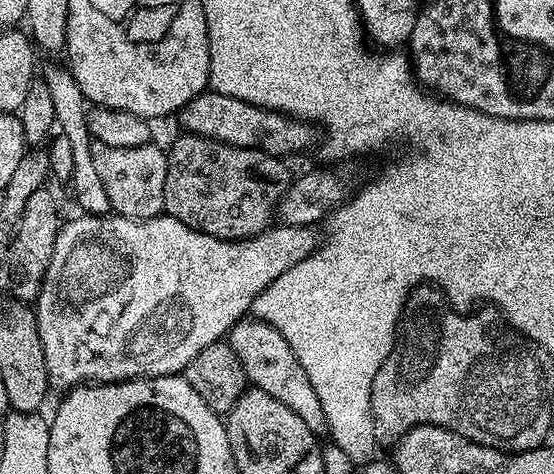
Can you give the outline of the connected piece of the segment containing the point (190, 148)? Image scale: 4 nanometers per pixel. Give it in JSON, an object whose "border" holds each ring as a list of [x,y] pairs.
{"border":[[[182,133],[179,136],[166,151],[165,214],[217,239],[252,239],[275,222],[278,202],[292,182],[292,174],[279,156],[247,147],[233,147],[199,135]]]}

